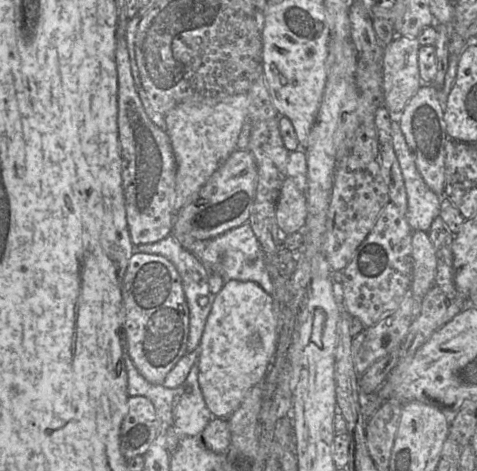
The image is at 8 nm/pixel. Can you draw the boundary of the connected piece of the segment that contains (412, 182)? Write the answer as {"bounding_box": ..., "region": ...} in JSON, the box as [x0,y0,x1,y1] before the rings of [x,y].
{"bounding_box":[391,120,441,232],"region":[[[397,120],[391,123],[392,144],[399,162],[401,173],[404,179],[404,185],[407,195],[407,221],[413,230],[428,232],[433,220],[440,215],[441,198],[435,194],[425,183],[419,171],[416,168],[414,157],[409,149],[405,137],[401,131]]]}

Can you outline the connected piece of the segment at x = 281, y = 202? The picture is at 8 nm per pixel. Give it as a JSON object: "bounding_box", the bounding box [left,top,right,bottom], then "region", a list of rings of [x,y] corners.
{"bounding_box":[276,177,307,234],"region":[[[291,177],[283,181],[276,205],[276,221],[278,227],[286,234],[302,229],[307,218],[307,199]]]}

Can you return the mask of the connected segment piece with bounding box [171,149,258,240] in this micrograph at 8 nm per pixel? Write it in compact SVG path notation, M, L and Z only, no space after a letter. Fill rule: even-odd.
M236 149L211 175L196 196L184 205L174 217L174 234L188 234L197 240L218 237L248 222L255 199L258 171L249 150Z

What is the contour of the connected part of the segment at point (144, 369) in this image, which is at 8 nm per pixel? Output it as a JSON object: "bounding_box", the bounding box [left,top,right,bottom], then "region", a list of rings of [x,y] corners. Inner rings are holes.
{"bounding_box":[123,252,189,385],"region":[[[134,252],[129,259],[123,281],[124,346],[139,373],[150,383],[162,385],[169,371],[187,353],[189,336],[189,309],[181,277],[174,264],[158,254]]]}

